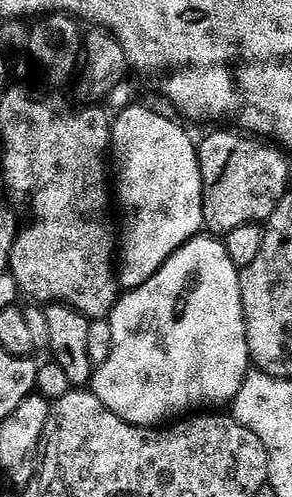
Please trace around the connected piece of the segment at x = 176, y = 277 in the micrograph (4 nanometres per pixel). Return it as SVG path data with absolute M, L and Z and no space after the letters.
M198 236L191 239L187 245L180 246L163 264L163 268L159 268L159 272L155 272L155 276L151 276L151 280L147 280L147 284L120 295L107 321L111 326L113 347L106 362L93 371L91 392L99 400L103 400L105 407L111 412L115 412L115 416L131 423L132 426L157 428L162 424L172 423L182 416L192 415L194 412L209 412L214 408L228 407L235 400L239 388L245 383L246 374L250 373L251 359L249 345L247 344L243 296L241 295L241 270L232 262L231 256L228 255L228 248L220 237Z

